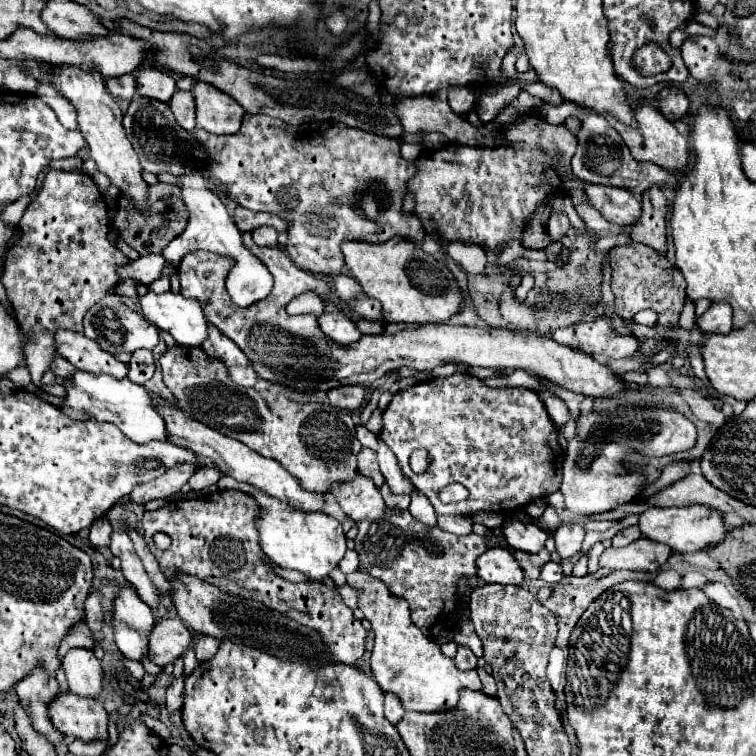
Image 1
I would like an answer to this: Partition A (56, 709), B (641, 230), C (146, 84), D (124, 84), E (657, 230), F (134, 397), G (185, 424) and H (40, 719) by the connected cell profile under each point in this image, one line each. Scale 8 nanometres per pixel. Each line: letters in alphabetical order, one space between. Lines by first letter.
A
B E
C
D
F
G
H

